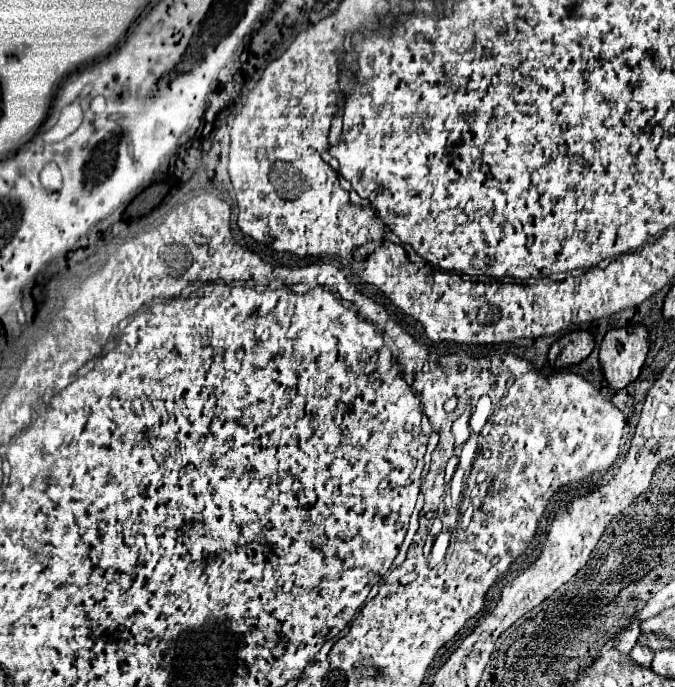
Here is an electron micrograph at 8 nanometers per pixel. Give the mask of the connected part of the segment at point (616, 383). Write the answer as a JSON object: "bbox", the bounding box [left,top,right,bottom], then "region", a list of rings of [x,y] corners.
{"bbox":[600,326,648,388],"region":[[[634,326],[632,332],[628,330],[610,330],[600,346],[600,366],[604,372],[604,378],[610,388],[626,388],[630,382],[634,382],[640,374],[640,368],[646,360],[648,352],[648,330],[644,326]]]}

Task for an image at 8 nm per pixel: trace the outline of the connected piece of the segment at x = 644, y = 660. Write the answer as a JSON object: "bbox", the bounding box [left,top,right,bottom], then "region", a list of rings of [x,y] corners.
{"bbox":[630,644,654,668],"region":[[[636,644],[636,646],[632,648],[630,656],[632,656],[632,660],[634,660],[634,662],[638,662],[640,666],[644,666],[644,668],[650,668],[650,664],[652,664],[652,658],[654,658],[654,652],[652,652],[648,646],[640,646],[640,644]]]}

